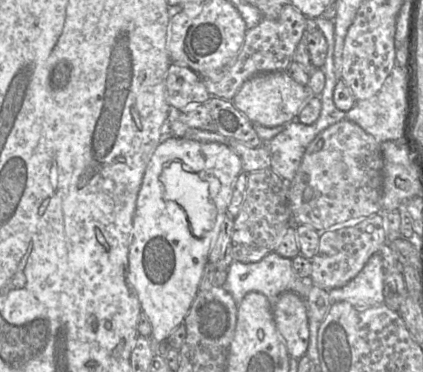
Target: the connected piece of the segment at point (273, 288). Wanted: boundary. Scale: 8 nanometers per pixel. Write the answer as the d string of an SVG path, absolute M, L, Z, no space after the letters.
M275 252L269 253L257 262L233 261L227 269L227 274L227 279L222 287L231 294L237 304L249 292L264 294L270 299L272 305L274 305L275 299L284 292L293 292L306 300L311 288L314 286L311 277L301 277L294 271L292 259L282 257Z

